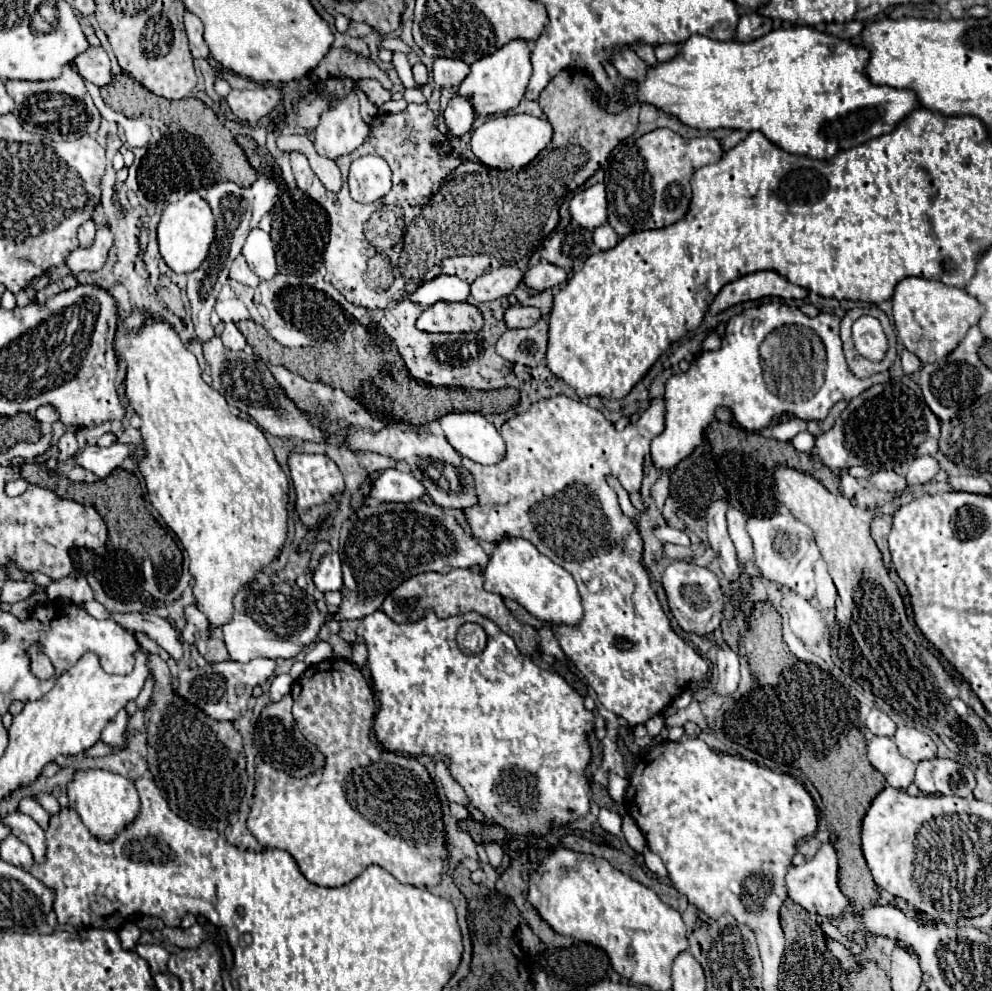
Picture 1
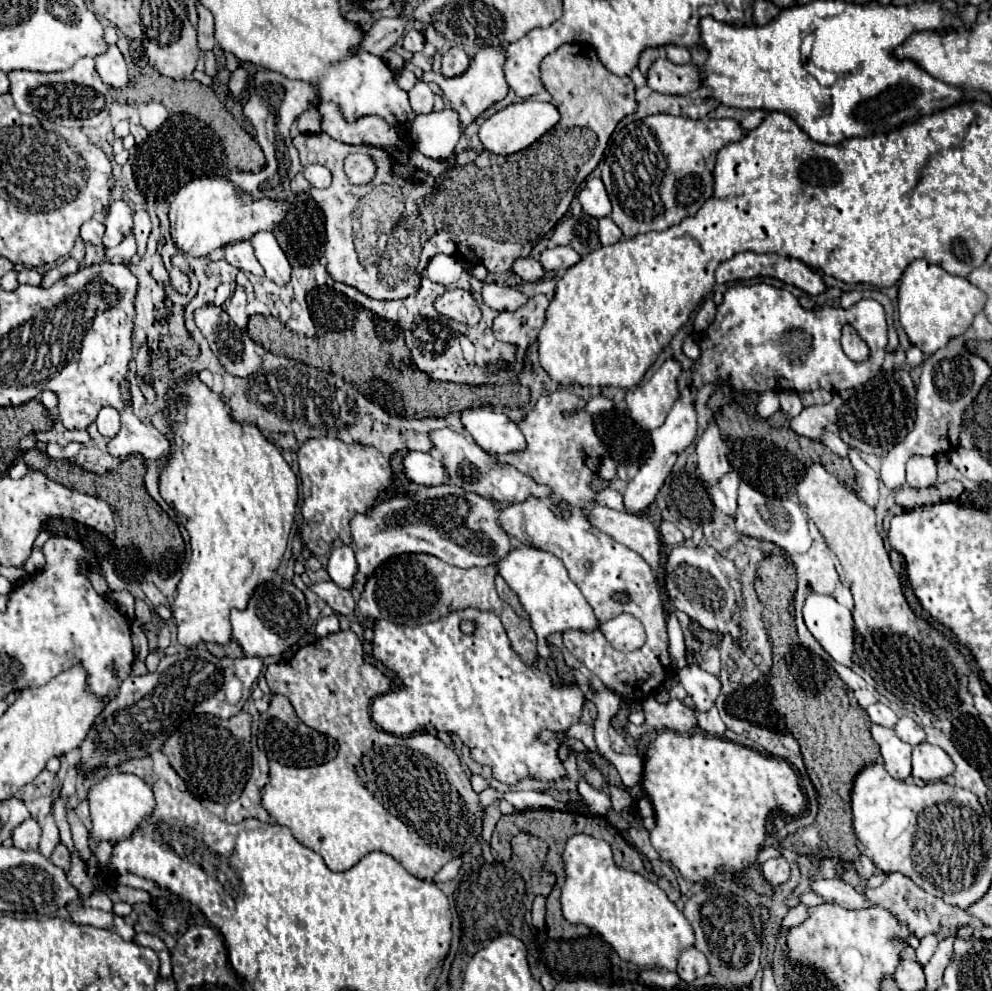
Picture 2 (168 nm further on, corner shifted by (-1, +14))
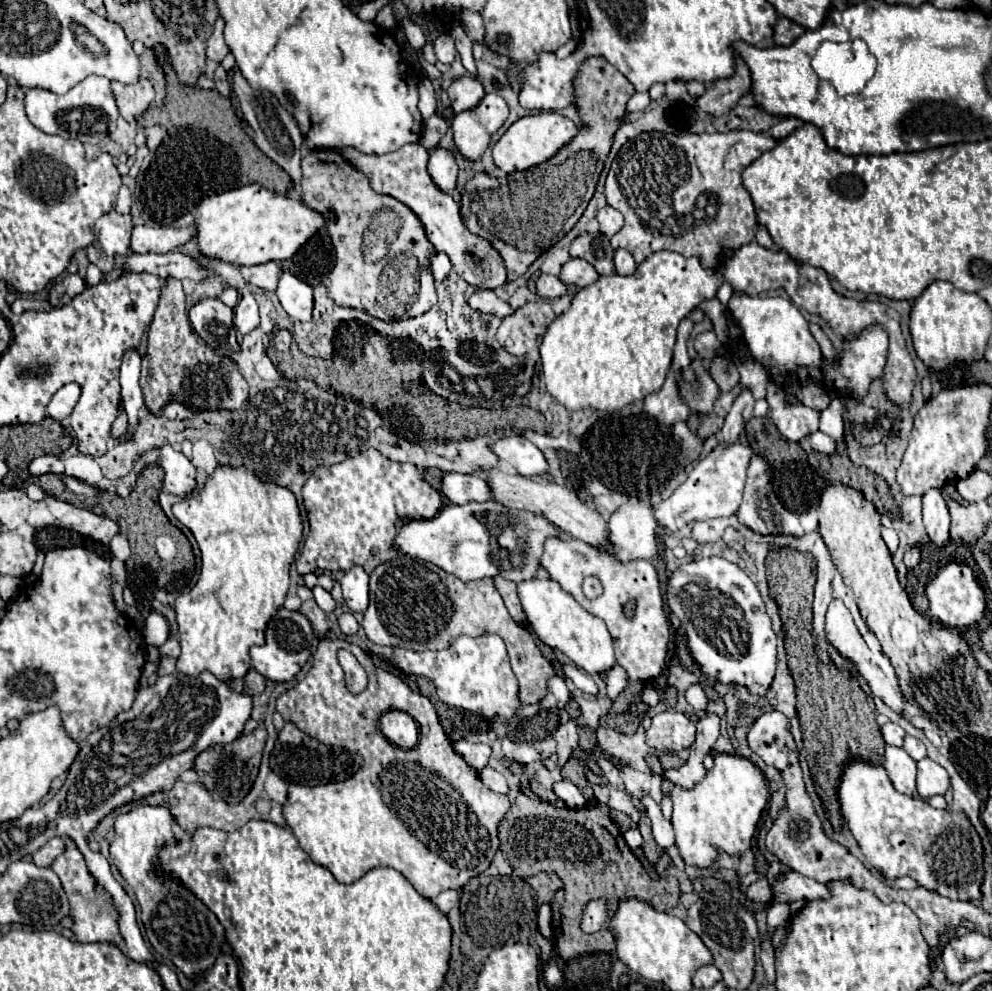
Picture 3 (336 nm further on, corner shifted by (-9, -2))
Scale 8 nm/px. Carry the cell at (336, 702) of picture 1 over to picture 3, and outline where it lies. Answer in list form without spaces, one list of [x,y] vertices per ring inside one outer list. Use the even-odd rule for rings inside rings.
[[[321,640],[313,656],[311,670],[301,682],[277,698],[277,710],[285,722],[293,720],[311,738],[331,746],[341,746],[361,756],[361,768],[353,774],[353,778],[321,786],[289,784],[287,802],[283,804],[283,818],[299,840],[299,846],[315,864],[325,866],[337,882],[351,884],[371,868],[391,866],[399,870],[421,896],[433,900],[443,890],[463,888],[473,876],[489,868],[495,852],[499,850],[497,826],[509,810],[509,798],[507,794],[495,794],[481,784],[479,774],[451,750],[433,704],[421,696],[419,690],[415,692],[411,686],[407,686],[403,678],[377,668],[367,652],[355,644],[349,644],[347,640]],[[339,648],[353,652],[369,676],[369,684],[361,694],[351,694],[345,688],[343,670],[337,662]],[[387,710],[405,710],[421,726],[419,742],[413,750],[401,750],[381,734],[377,722]]]

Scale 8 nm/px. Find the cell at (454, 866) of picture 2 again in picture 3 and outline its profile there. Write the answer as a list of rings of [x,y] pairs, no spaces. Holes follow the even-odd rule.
[[[445,890],[439,894],[439,898],[435,900],[435,906],[441,910],[441,912],[449,912],[455,904],[459,902],[459,892],[457,890]]]

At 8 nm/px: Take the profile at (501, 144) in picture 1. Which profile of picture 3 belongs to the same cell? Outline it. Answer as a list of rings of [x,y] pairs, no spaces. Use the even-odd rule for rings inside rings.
[[[539,112],[539,114],[523,116],[517,122],[513,122],[507,128],[507,132],[497,140],[497,144],[493,146],[493,160],[497,168],[501,168],[503,172],[522,172],[555,156],[555,152],[561,146],[565,146],[575,134],[577,134],[577,126],[569,118],[557,112]]]

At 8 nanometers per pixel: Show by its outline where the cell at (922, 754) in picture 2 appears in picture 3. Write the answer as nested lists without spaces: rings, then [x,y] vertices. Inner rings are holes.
[[[923,758],[917,762],[917,792],[921,798],[931,798],[935,794],[945,794],[949,790],[949,774],[943,766],[933,762],[931,758]]]

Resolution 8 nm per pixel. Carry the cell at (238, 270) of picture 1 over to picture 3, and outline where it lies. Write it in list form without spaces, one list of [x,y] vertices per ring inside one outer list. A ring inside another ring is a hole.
[[[265,262],[265,264],[257,264],[257,266],[241,266],[241,276],[253,284],[259,286],[261,290],[267,292],[275,292],[277,288],[277,278],[279,278],[279,264],[277,262]]]

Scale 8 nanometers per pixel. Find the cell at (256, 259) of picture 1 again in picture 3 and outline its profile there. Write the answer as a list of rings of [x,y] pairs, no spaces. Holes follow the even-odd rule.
[[[281,270],[279,286],[277,286],[277,298],[283,306],[283,310],[301,322],[311,318],[313,310],[313,290],[305,282],[297,280],[289,270]]]

